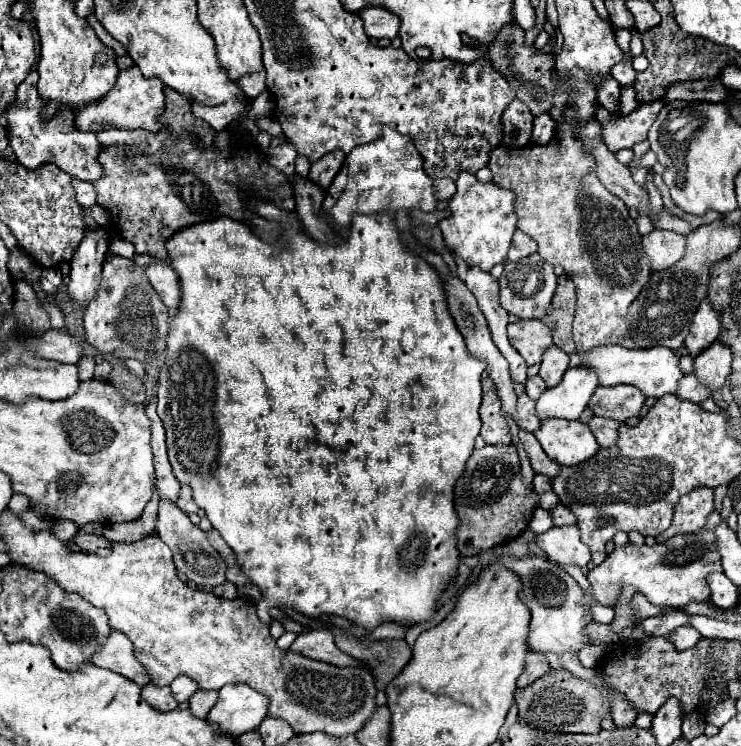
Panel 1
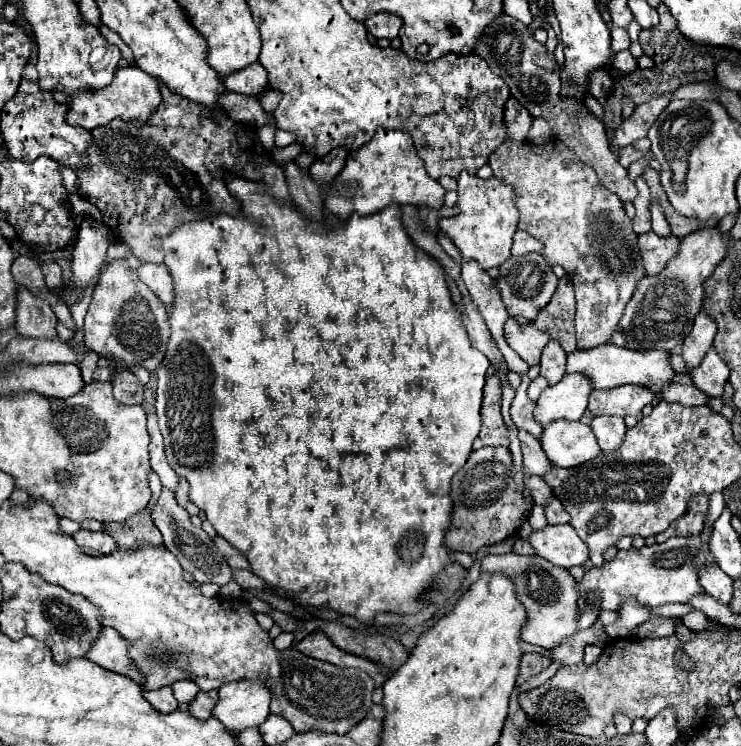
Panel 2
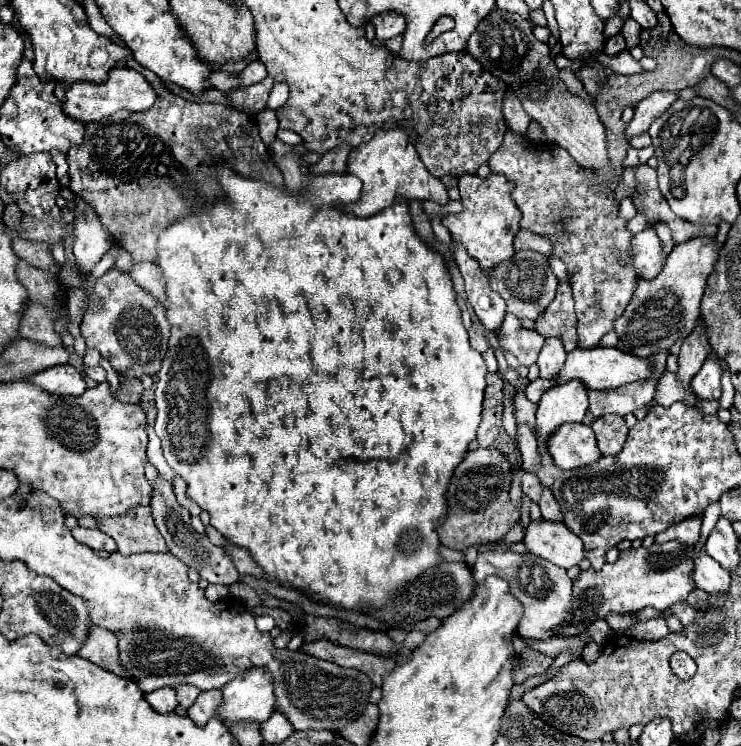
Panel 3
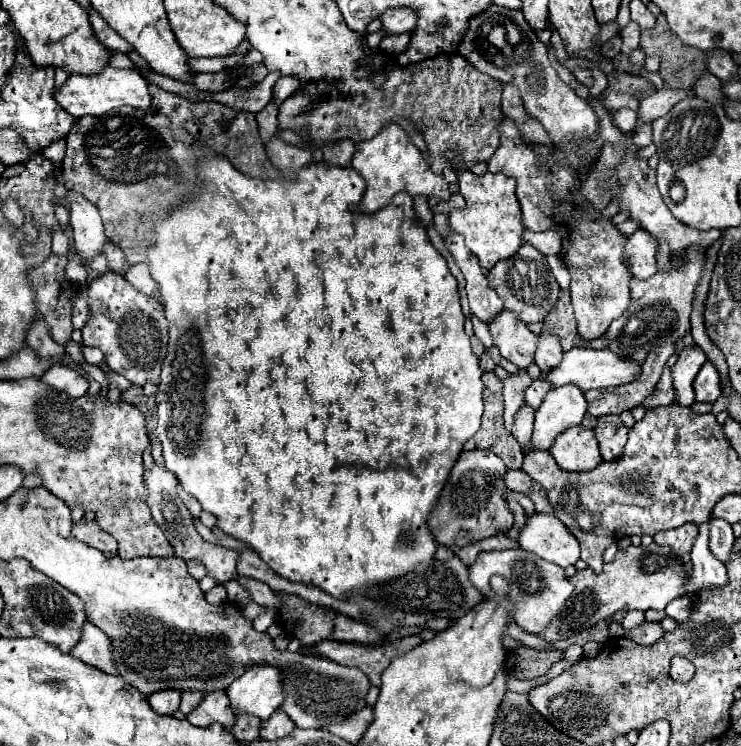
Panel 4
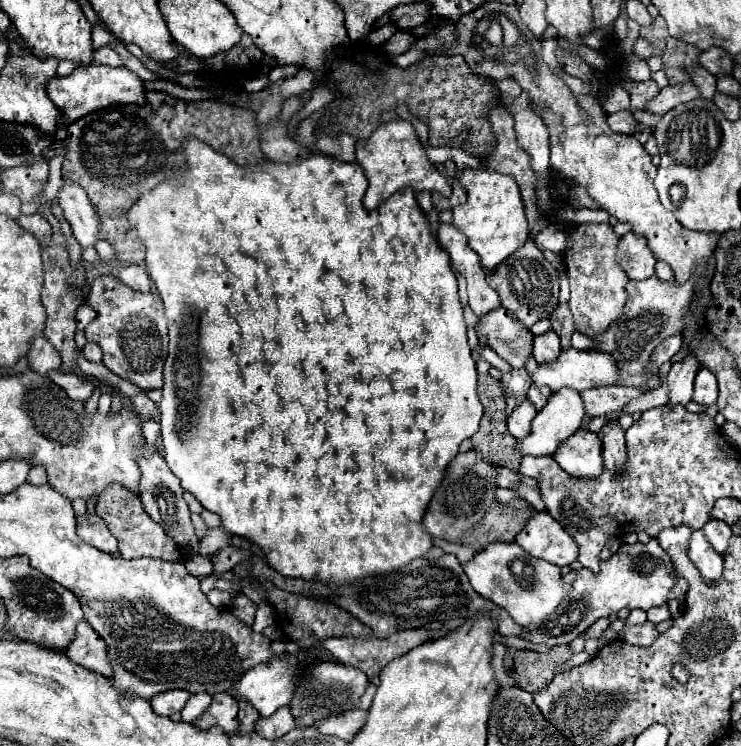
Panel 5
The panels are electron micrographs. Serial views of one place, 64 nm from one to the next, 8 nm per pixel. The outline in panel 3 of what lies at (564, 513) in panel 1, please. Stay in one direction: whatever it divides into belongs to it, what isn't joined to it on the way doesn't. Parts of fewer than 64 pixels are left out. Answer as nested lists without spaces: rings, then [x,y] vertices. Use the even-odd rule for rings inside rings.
[[[548,488],[542,490],[542,498],[538,500],[538,506],[540,506],[540,512],[542,512],[544,520],[554,520],[554,522],[562,520],[560,506],[558,506],[558,502],[554,500],[554,496],[552,496],[552,492]]]

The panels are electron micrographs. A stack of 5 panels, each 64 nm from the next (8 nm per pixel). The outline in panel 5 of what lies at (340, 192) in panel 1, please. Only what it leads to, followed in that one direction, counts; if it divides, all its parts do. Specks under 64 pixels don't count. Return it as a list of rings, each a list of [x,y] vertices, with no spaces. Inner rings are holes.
[[[390,120],[386,124],[380,124],[370,138],[356,142],[356,162],[364,168],[368,178],[368,190],[364,196],[364,206],[368,210],[378,208],[380,202],[390,198],[396,190],[410,186],[414,192],[428,190],[428,192],[440,192],[442,196],[450,196],[452,188],[446,176],[438,172],[438,168],[428,160],[426,150],[414,130],[414,126],[408,120]]]

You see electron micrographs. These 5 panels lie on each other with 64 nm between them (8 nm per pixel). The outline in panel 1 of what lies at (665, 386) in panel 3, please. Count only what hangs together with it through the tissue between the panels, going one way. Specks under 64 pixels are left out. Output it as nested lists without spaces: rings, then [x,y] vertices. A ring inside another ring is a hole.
[[[688,374],[680,380],[680,386],[676,390],[676,396],[680,400],[688,400],[688,402],[694,402],[694,404],[702,404],[706,398],[710,398],[712,392],[708,392],[708,388],[704,388],[704,384],[700,384],[696,380],[694,374]]]

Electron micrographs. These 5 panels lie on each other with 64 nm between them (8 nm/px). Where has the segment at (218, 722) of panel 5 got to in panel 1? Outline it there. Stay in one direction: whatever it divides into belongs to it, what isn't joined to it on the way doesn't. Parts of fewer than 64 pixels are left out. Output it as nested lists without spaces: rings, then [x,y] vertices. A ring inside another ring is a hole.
[[[198,690],[194,692],[194,696],[188,700],[190,704],[190,712],[198,718],[206,718],[208,712],[212,710],[212,706],[218,700],[218,692],[216,690]]]

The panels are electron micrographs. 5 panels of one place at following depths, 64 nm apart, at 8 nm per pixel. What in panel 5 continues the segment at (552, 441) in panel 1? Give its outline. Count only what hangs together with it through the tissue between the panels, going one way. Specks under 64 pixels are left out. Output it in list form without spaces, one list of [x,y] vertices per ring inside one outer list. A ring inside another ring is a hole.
[[[580,428],[564,444],[560,444],[554,460],[576,478],[598,478],[604,472],[602,440],[596,434]]]

